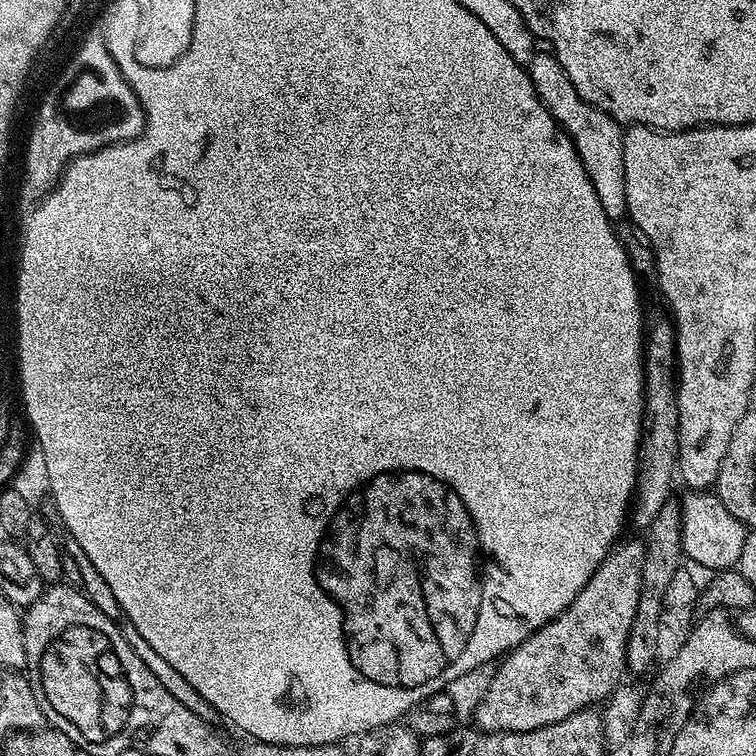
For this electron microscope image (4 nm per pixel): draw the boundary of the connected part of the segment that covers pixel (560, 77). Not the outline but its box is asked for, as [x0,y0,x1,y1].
[526,51,627,222]

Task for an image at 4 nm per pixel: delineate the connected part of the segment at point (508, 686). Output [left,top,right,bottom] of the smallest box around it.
[474,539,644,733]

